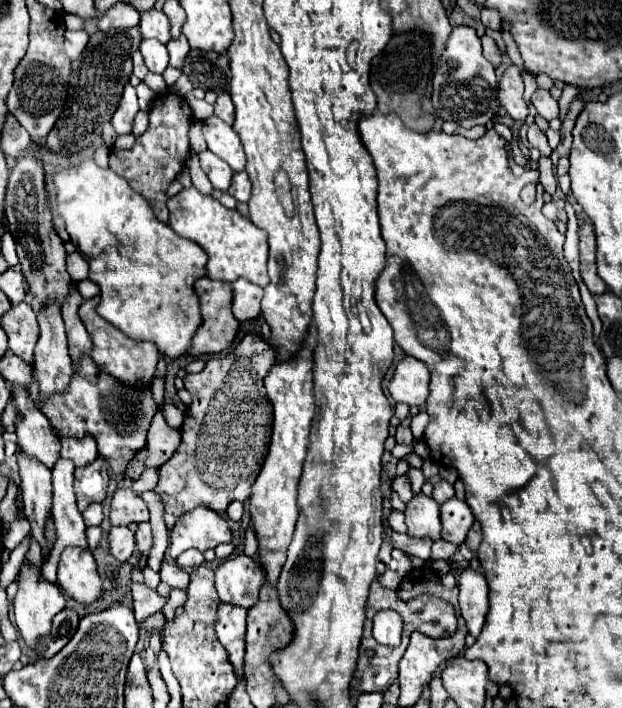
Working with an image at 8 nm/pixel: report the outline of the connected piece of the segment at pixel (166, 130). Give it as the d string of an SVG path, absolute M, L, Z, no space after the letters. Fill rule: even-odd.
M166 92L158 96L150 108L150 126L148 130L136 138L136 144L132 150L116 150L110 152L110 168L128 180L128 184L140 192L150 208L154 210L156 218L160 222L168 222L168 208L166 208L166 190L170 182L176 180L176 176L182 172L186 156L190 154L190 142L188 142L188 130L192 124L192 110L186 104L186 100L176 92Z

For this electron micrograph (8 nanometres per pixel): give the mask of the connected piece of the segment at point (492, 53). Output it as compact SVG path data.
M482 36L482 48L484 48L484 56L486 60L490 60L494 66L500 64L500 50L496 46L496 42L490 38L490 36Z

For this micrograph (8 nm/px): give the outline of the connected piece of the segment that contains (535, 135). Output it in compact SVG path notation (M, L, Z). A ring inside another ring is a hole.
M532 124L532 126L528 128L528 142L530 142L530 146L534 146L536 150L540 150L542 156L550 156L552 148L550 148L550 144L548 144L548 140L546 140L546 134L544 134L536 124Z

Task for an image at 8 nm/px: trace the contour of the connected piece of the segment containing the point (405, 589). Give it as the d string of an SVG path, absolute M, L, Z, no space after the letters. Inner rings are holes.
M418 568L412 570L404 576L404 582L398 588L398 597L401 600L412 600L414 596L422 596L422 594L430 594L430 596L438 596L446 602L450 602L456 612L460 612L458 606L458 588L446 588L442 586L438 574L432 568Z

